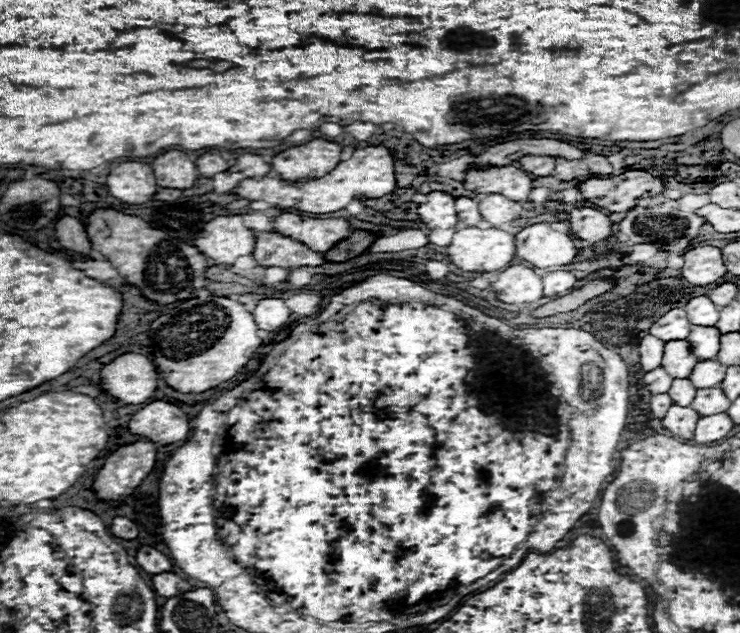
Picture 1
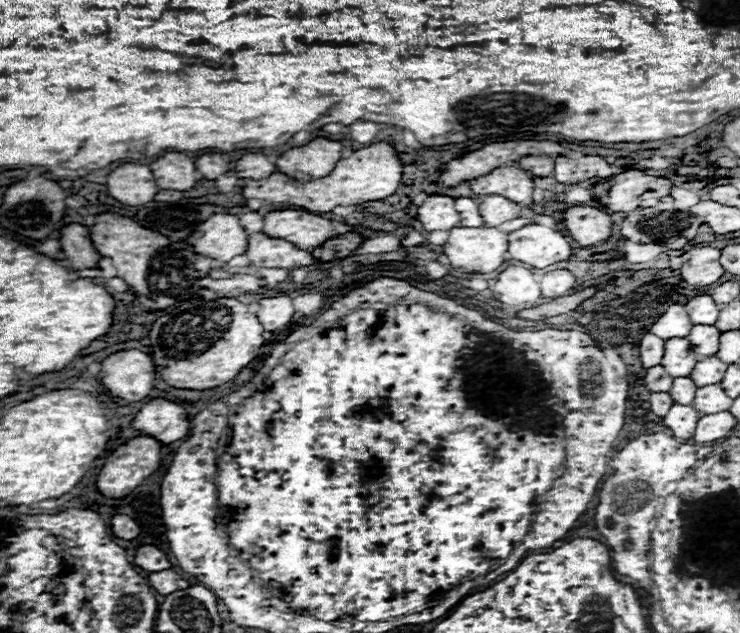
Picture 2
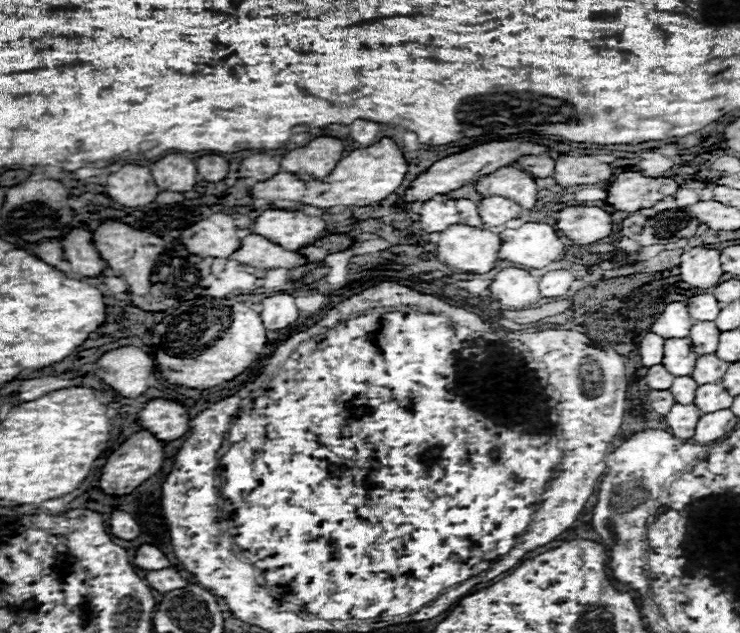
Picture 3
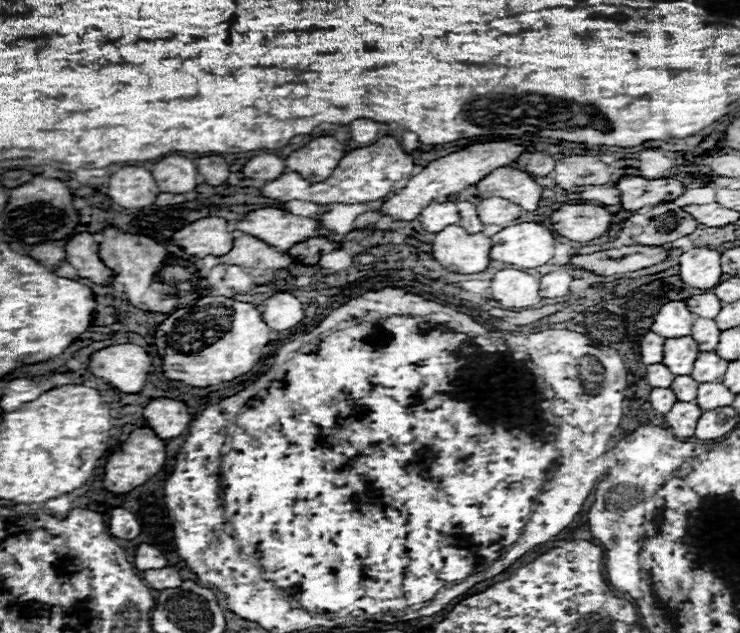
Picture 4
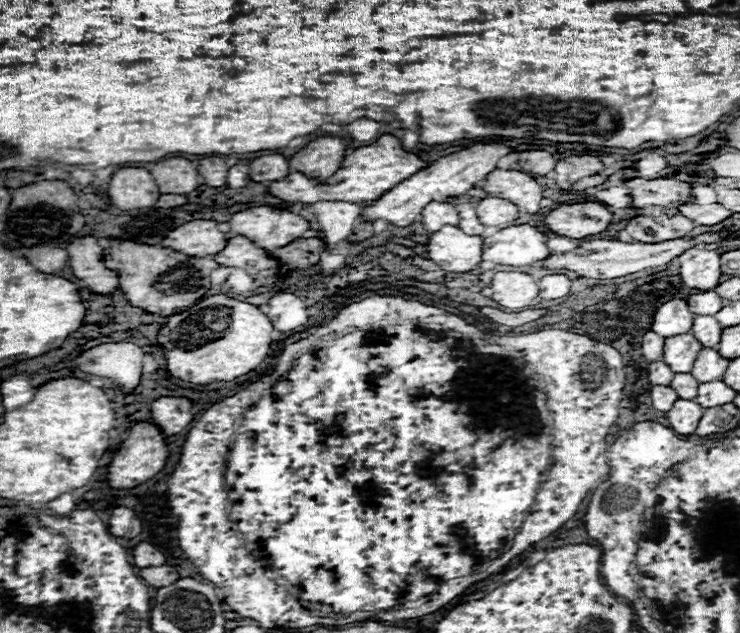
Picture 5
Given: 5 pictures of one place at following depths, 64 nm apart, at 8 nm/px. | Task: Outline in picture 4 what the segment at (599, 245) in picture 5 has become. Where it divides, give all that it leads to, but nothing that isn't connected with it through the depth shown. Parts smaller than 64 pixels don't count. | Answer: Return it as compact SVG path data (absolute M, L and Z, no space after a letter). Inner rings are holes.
M624 246L624 248L610 248L604 252L594 254L578 254L570 260L574 268L584 268L588 272L596 272L600 276L620 274L620 272L634 272L652 264L662 262L670 250L654 248L654 246Z

